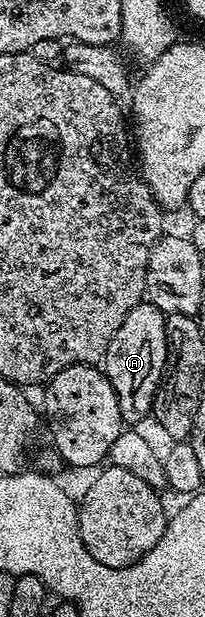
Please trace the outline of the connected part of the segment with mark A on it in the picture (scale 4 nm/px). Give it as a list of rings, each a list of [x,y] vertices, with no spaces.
[[[140,302],[133,306],[133,310],[129,310],[129,314],[125,314],[125,322],[121,322],[117,334],[113,334],[113,342],[109,342],[109,350],[105,350],[101,371],[107,375],[117,394],[124,425],[137,425],[152,415],[155,391],[159,389],[167,365],[166,321],[166,315],[157,306],[150,302]]]

